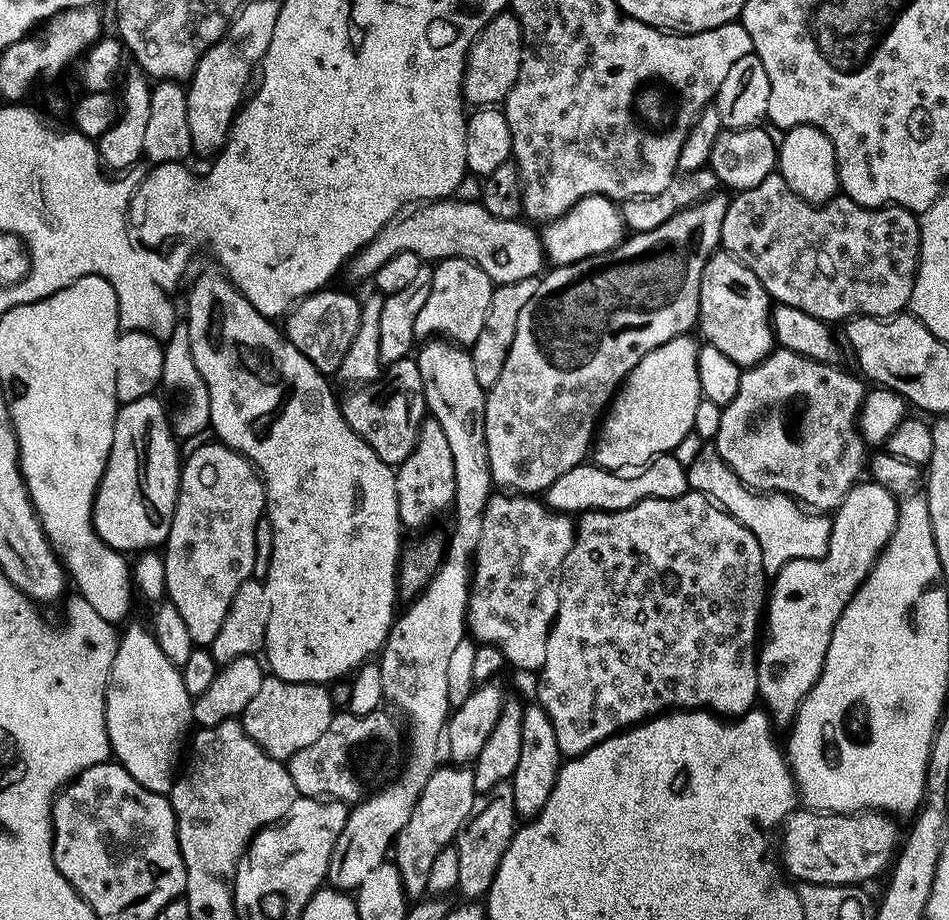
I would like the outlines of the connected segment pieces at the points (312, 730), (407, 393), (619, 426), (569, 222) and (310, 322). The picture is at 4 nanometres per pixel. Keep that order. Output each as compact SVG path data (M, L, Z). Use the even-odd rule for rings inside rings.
M275 670L269 671L262 682L258 682L254 694L242 702L240 711L234 717L240 733L267 756L283 757L293 745L315 735L324 725L330 705L324 701L324 692L320 688L323 687L319 683L291 680Z
M405 358L387 365L386 376L387 372L388 380L380 378L371 387L360 386L349 391L352 393L345 400L343 397L342 411L349 426L372 447L382 462L398 466L414 450L420 437L420 425L426 419L424 387L415 359Z
M688 334L675 337L646 354L646 358L642 358L638 366L634 366L634 370L617 391L599 425L598 435L594 440L595 463L599 467L613 470L639 469L656 457L676 450L676 447L690 436L694 426L694 410L698 410L698 402L702 399L698 380L700 349L697 341L694 342L691 338L692 336Z
M587 196L557 220L547 221L540 232L545 257L553 265L573 264L587 256L597 256L617 248L626 235L621 209L607 196Z
M321 290L304 297L287 313L282 324L288 341L301 352L316 369L325 374L339 373L342 358L346 358L346 350L350 350L350 342L354 342L354 334L358 334L361 301L355 300L348 292L332 292Z

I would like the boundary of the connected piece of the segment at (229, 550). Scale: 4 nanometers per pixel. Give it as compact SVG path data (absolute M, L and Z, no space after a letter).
M211 442L212 444L200 444L196 449L193 450L192 453L187 453L186 459L183 461L184 466L184 493L180 496L180 505L178 506L178 510L176 511L176 517L174 518L174 522L172 523L172 529L170 530L170 534L168 535L168 542L166 547L163 549L162 557L164 556L164 576L168 579L168 588L172 591L171 599L180 609L181 617L185 619L186 626L189 627L189 632L194 638L200 638L200 636L204 636L204 638L211 637L212 633L216 631L216 627L218 626L218 618L222 618L222 610L226 610L226 602L230 598L230 594L234 594L234 586L238 586L238 582L242 582L242 578L246 578L253 571L252 563L256 560L256 531L259 530L260 524L262 528L262 521L266 516L266 509L264 507L264 489L260 487L260 482L257 480L255 473L253 472L253 467L251 462L245 458L242 454L238 454L234 449L228 448L225 444L221 444L219 442Z

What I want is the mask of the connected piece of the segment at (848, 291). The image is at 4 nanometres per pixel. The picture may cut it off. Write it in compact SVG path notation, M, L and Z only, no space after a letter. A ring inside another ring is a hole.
M778 174L762 178L762 182L758 182L758 186L754 186L745 192L737 192L729 199L728 209L722 221L720 243L723 251L729 252L734 258L738 258L756 275L758 282L762 282L762 286L768 291L769 297L777 305L785 304L788 307L796 307L798 310L825 322L833 322L832 320L847 322L858 316L891 318L901 315L911 305L916 270L920 266L920 222L917 213L910 211L909 208L899 206L867 208L843 194L837 195L827 204L817 206L808 200L803 200L798 194L794 194L794 190L790 190L790 186Z

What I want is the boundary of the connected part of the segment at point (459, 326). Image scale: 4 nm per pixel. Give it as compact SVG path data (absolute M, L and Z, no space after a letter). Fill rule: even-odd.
M457 256L439 261L432 273L430 298L426 298L426 306L418 310L418 318L414 318L414 334L417 338L443 338L454 344L471 346L478 334L482 334L493 291L491 278L474 262Z

